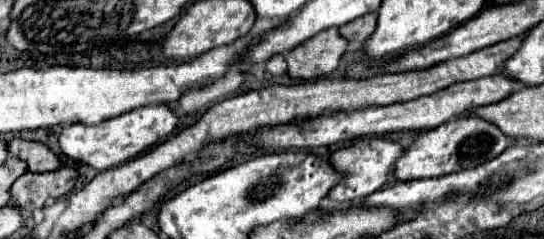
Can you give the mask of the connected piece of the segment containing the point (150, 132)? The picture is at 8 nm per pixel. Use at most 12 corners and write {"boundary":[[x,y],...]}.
{"boundary":[[168,104],[66,126],[66,156],[108,170],[174,132]]}

